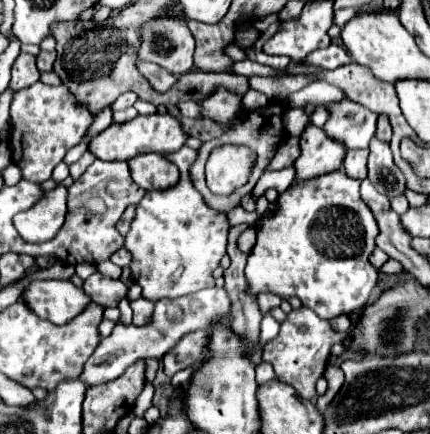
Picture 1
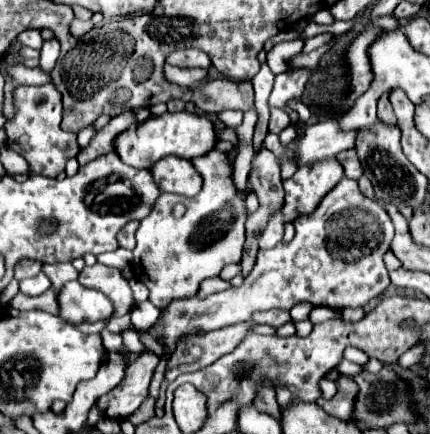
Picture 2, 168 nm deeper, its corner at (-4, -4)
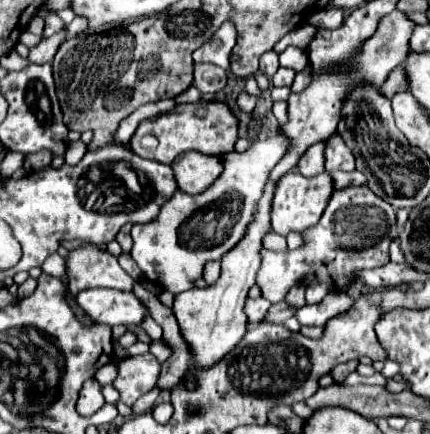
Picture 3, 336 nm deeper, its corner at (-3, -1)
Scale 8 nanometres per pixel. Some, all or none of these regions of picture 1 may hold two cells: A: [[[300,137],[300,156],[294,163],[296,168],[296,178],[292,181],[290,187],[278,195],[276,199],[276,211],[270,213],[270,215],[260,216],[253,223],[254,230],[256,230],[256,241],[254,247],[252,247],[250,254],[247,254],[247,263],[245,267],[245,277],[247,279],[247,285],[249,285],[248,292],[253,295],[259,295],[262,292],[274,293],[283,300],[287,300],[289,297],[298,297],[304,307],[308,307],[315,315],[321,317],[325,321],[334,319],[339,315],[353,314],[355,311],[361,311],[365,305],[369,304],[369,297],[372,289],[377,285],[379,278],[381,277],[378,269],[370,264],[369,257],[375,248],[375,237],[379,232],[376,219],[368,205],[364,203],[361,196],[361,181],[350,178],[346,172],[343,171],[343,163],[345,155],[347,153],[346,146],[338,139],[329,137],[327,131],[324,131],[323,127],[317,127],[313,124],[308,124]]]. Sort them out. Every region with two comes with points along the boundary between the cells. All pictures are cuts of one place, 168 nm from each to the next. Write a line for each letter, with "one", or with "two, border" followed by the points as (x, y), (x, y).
A: two, border (342, 168), (340, 167), (307, 179), (295, 179)

